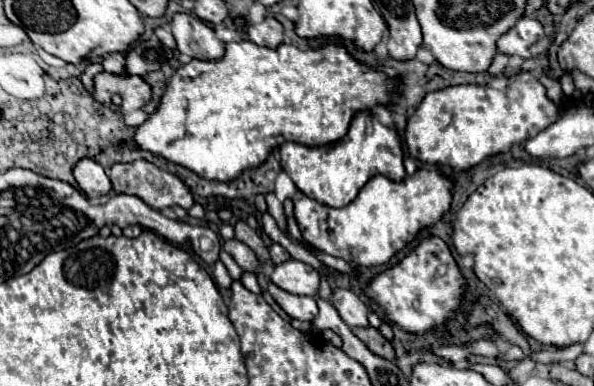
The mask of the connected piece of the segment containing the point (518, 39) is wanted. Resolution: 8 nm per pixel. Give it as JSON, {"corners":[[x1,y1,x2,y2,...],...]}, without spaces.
{"corners":[[521,18,507,34,503,34,497,42,499,52,503,54,519,54,521,58,533,58,547,52,551,46,551,38,545,34,543,26,535,18]]}

